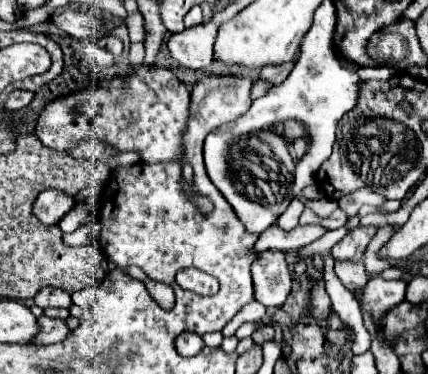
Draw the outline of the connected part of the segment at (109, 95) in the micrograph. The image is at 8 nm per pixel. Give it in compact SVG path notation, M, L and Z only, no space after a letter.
M144 66L132 70L128 76L114 76L100 82L102 88L96 90L78 90L70 92L66 96L58 96L52 102L44 104L38 112L36 120L36 136L40 142L54 150L68 150L76 146L76 142L84 138L98 138L104 142L110 142L118 146L118 150L138 150L140 158L148 164L162 162L162 160L176 160L182 154L182 130L188 120L188 104L190 104L190 92L184 82L178 80L176 72L164 66Z

